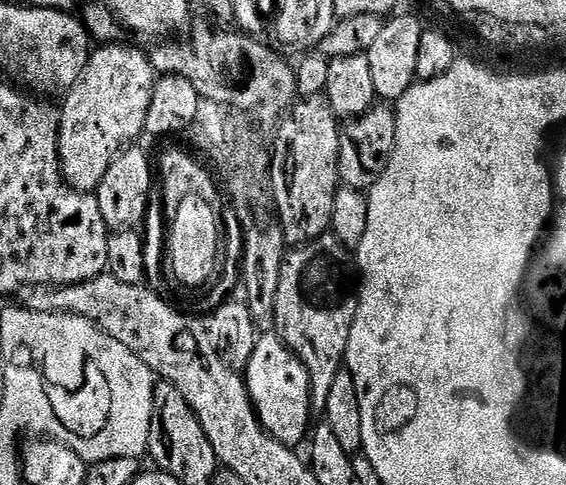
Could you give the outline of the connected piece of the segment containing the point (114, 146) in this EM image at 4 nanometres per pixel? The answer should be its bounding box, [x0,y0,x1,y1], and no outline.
[59,45,155,193]

